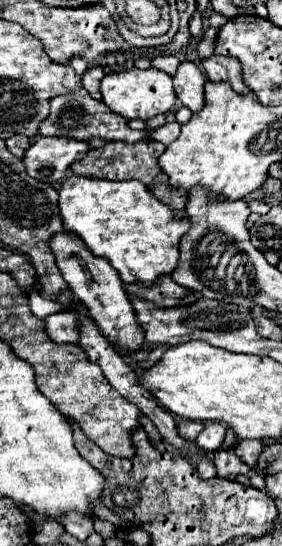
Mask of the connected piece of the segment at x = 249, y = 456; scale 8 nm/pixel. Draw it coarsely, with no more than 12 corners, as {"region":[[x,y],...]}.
{"region":[[240,440],[236,456],[256,470],[260,440]]}

